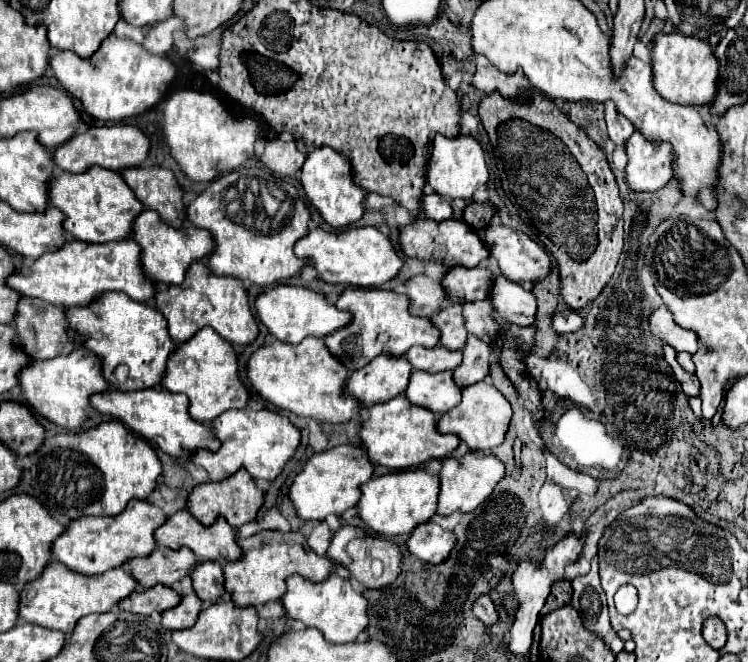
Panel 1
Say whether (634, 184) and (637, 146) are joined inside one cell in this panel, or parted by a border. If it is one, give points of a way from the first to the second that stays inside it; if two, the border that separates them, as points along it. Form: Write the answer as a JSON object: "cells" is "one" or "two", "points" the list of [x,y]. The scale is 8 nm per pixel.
{"cells":"one","points":[[635,165]]}

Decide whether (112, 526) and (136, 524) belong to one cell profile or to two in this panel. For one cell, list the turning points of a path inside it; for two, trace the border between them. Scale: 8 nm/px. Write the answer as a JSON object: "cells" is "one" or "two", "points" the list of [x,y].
{"cells":"one","points":[[124,528]]}

